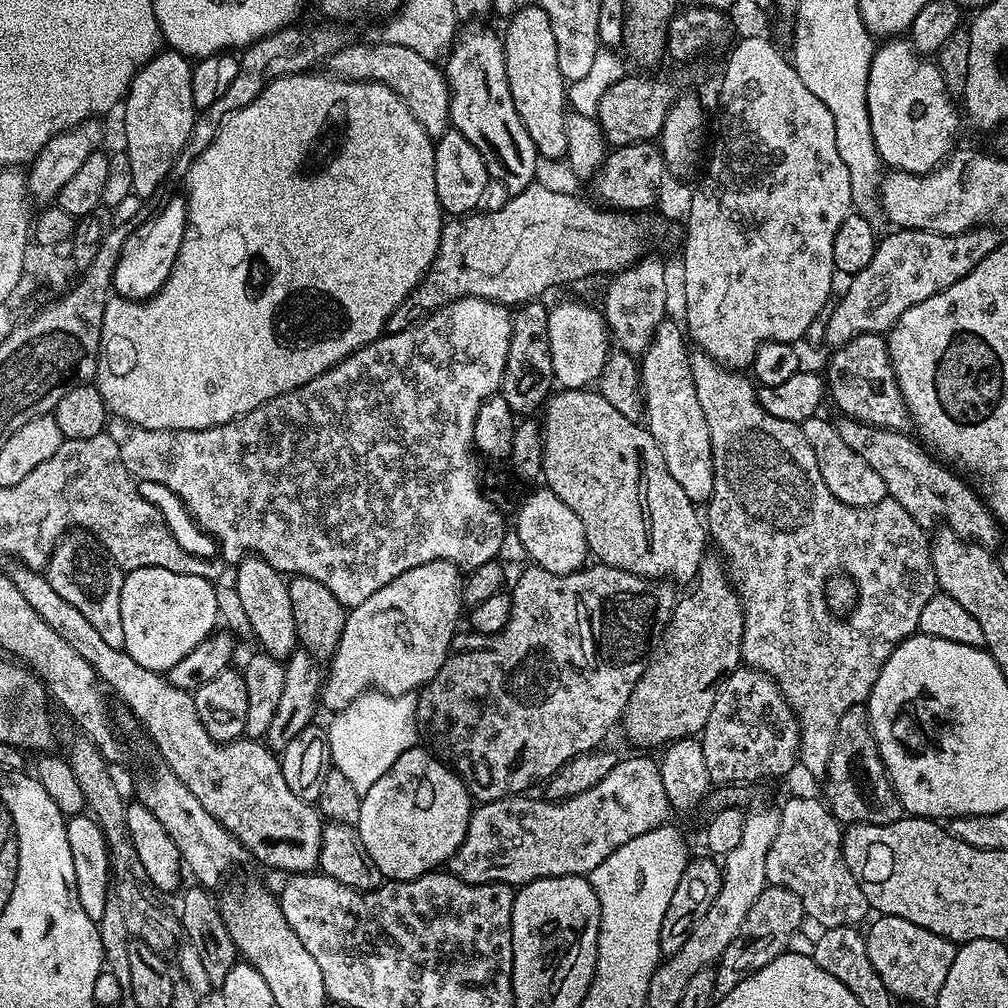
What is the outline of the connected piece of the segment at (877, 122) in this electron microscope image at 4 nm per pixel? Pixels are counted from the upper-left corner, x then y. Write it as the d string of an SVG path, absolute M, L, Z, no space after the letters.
M892 38L881 44L873 51L866 82L866 106L876 153L881 165L889 169L931 172L957 147L960 116L952 105L953 97L939 68L921 56L907 39Z

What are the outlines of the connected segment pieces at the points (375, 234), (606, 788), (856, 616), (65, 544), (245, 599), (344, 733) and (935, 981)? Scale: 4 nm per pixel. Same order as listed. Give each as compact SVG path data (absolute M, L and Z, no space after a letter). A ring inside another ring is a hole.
M301 74L299 76L283 76L277 80L271 80L250 102L250 106L242 106L234 114L230 114L222 122L214 142L198 154L198 158L190 166L186 187L187 201L187 220L185 222L185 232L182 238L181 248L177 258L173 263L173 268L169 272L163 286L153 296L142 301L127 300L120 295L113 295L106 306L106 314L102 318L102 334L100 335L100 353L96 359L96 375L94 383L96 389L102 394L104 405L108 407L109 413L113 417L124 420L128 424L137 424L146 430L206 430L219 424L225 424L231 420L237 420L244 416L250 410L270 402L287 392L294 392L301 388L306 382L318 378L326 370L330 370L338 362L342 362L350 355L356 352L362 346L374 342L379 336L385 335L388 320L401 307L400 303L407 301L411 297L413 290L420 285L420 280L428 273L428 268L434 262L436 251L440 245L440 230L442 227L442 209L438 202L438 194L434 190L434 147L433 137L428 135L423 126L410 114L410 110L404 105L404 100L397 92L391 92L385 84L374 84L366 80L341 80L335 75L312 76L316 74Z
M632 756L629 760L617 759L614 770L602 778L590 790L570 796L566 800L531 800L531 795L517 794L501 800L486 800L477 803L472 809L472 817L466 826L466 838L462 846L448 861L446 868L453 876L465 880L468 884L510 884L523 886L536 880L545 880L555 876L587 877L618 846L646 834L652 828L659 828L670 813L666 786L662 786L662 774L659 763L648 756Z
M699 350L693 351L688 360L689 368L693 374L694 386L697 388L699 405L702 406L706 425L709 427L710 446L713 450L714 486L712 497L706 503L706 509L708 509L708 516L706 512L706 532L711 543L713 540L721 548L719 551L726 561L726 568L731 579L737 585L742 586L744 629L742 630L740 654L747 667L772 677L780 688L781 694L788 700L788 704L800 725L799 767L804 767L812 776L824 778L828 775L830 750L834 746L834 734L838 730L838 722L842 722L842 714L846 714L846 710L850 706L864 704L867 701L886 658L890 658L890 654L896 649L897 644L901 644L909 636L917 635L922 618L922 606L926 606L926 602L930 602L930 598L937 595L938 589L936 575L932 569L930 540L927 535L924 537L925 529L922 525L908 514L896 500L889 498L870 508L855 508L849 504L844 504L838 498L834 498L834 494L830 494L826 482L822 482L822 474L818 470L818 460L814 458L814 450L810 446L810 442L806 442L803 427L770 415L760 404L757 385L743 371L726 368ZM848 576L856 583L856 592L850 588L844 598L838 598L837 594L832 592L831 584L844 584L847 582Z
M73 528L64 533L52 548L52 556L48 559L46 575L50 586L82 613L98 630L99 636L106 646L123 648L122 638L122 582L125 573L113 562L111 556L104 551L100 541L83 528Z
M247 555L235 565L236 568L236 600L261 644L263 651L269 656L287 658L297 651L298 641L294 626L294 610L290 610L290 594L288 580L270 562L261 556Z
M366 690L350 706L346 706L340 712L331 717L332 721L326 724L326 739L328 742L328 754L331 767L338 769L354 785L354 790L362 794L398 762L398 758L406 751L410 750L418 740L416 730L416 696L406 692L401 696L387 696L384 692Z
M877 915L875 919L867 925L866 939L870 966L878 970L882 986L886 986L897 1001L935 1005L942 982L946 982L946 974L950 974L957 945L914 922L906 922L906 918Z

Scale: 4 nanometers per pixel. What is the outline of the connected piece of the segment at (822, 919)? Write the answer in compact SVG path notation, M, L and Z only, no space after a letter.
M792 796L785 804L781 803L779 809L778 834L774 834L774 842L766 854L768 884L782 886L786 890L798 894L804 907L805 917L809 921L817 920L821 929L863 925L870 916L868 899L866 894L862 894L862 886L856 881L854 874L850 874L850 866L846 866L842 825L832 815L827 803L823 799L815 800L812 796Z

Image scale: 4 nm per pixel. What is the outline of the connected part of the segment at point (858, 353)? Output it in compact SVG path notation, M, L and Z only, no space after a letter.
M881 333L862 334L841 348L835 349L828 360L826 388L845 417L861 420L874 428L889 428L891 432L907 433L910 428L908 407L892 369L887 339Z

